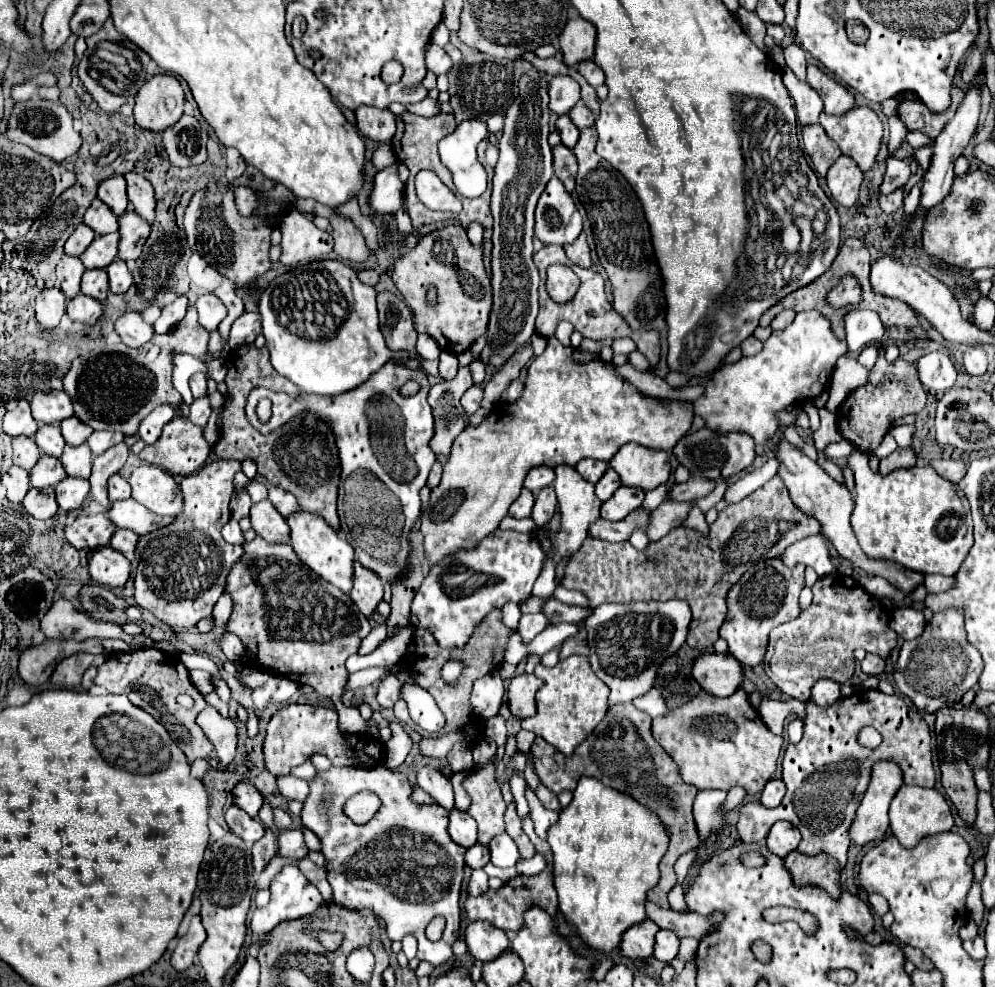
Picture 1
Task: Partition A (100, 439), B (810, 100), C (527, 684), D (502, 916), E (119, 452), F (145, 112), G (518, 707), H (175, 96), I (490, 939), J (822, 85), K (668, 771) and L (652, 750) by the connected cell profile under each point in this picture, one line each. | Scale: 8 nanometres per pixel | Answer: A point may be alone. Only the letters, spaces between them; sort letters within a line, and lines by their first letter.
A
B
C G
D
E
F H
I
J
K L

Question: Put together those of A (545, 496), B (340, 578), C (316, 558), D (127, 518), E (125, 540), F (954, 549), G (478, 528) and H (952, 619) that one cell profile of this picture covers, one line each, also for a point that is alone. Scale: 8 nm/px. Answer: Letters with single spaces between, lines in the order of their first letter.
A
B C
D
E
F
G
H

